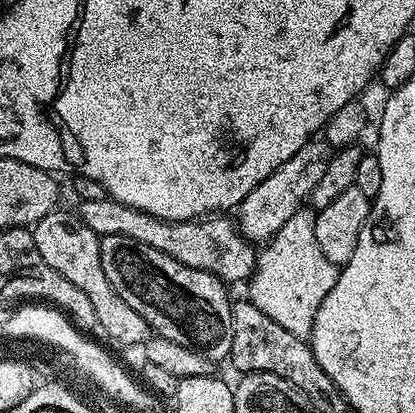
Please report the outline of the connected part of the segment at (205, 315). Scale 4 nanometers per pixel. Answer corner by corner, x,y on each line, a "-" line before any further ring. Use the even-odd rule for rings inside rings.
121,234
100,236
99,245
105,278
109,278
113,290
145,318
154,335
169,338
169,342
181,342
181,346
198,348
216,362
222,361
222,356
223,359
230,357
233,300
227,297
229,288
224,281

